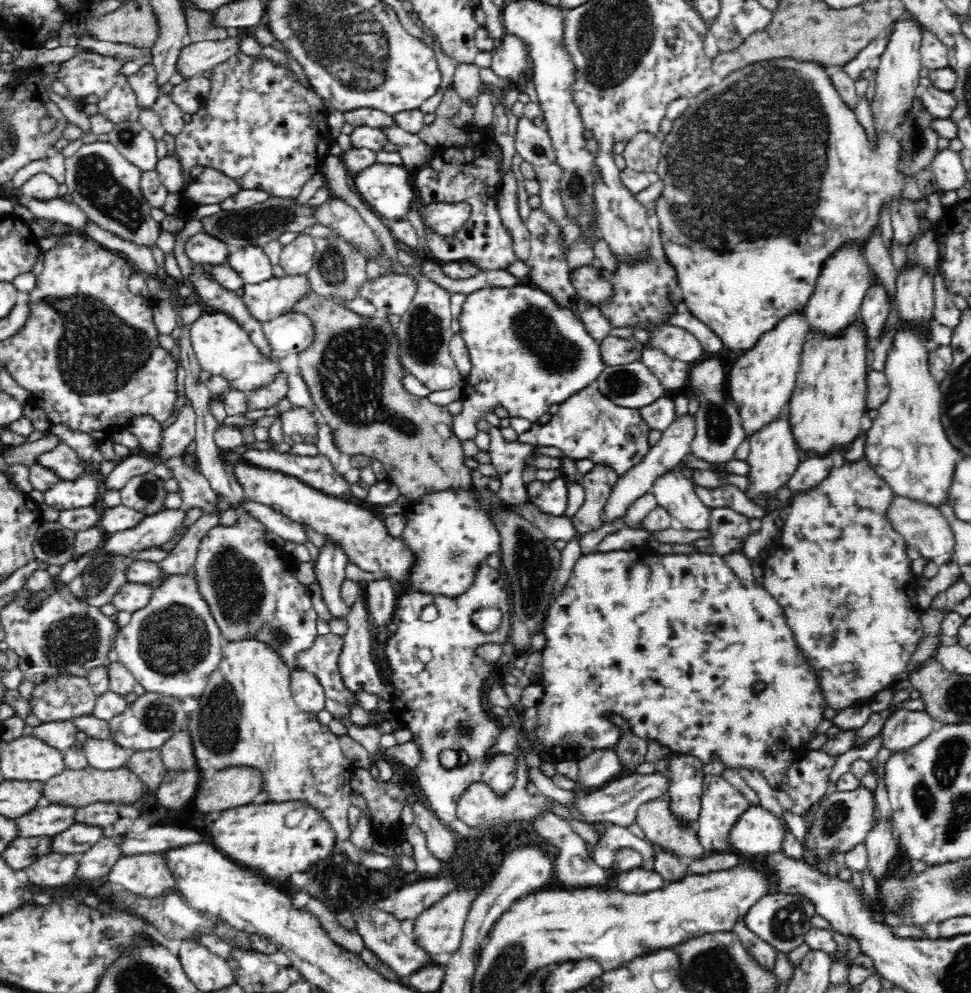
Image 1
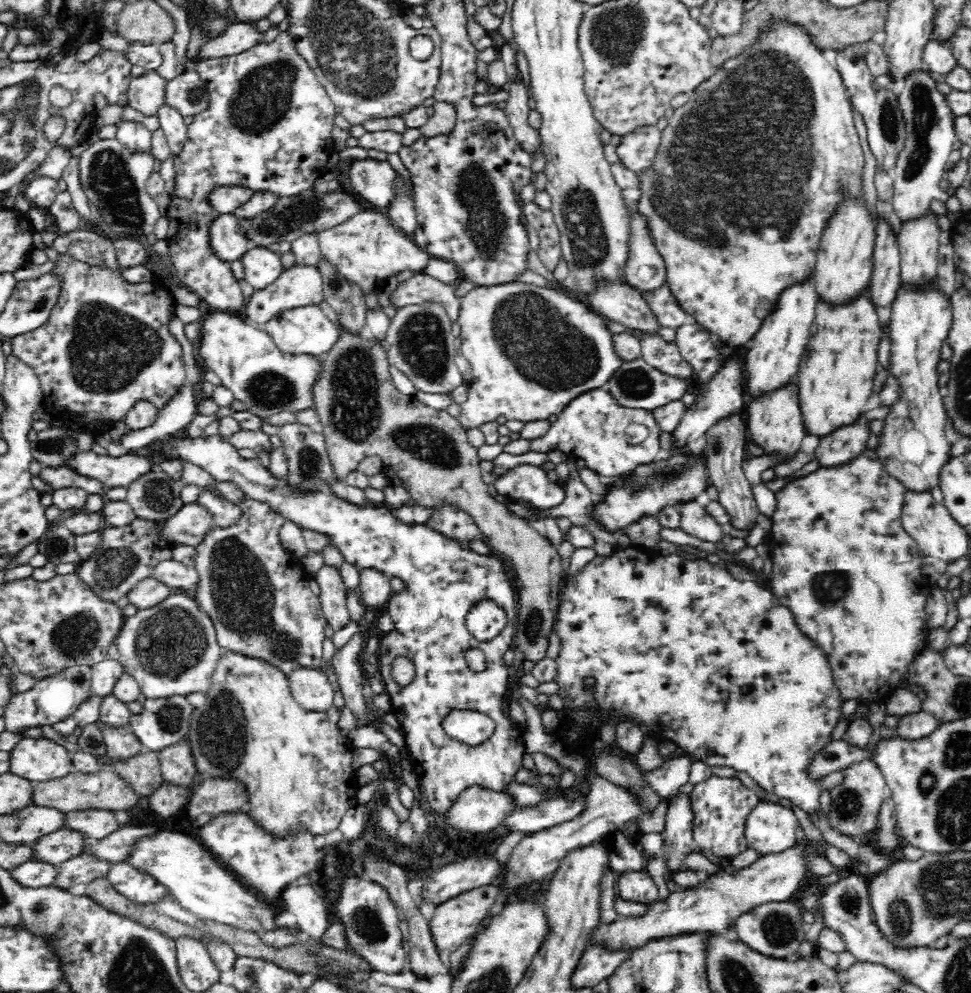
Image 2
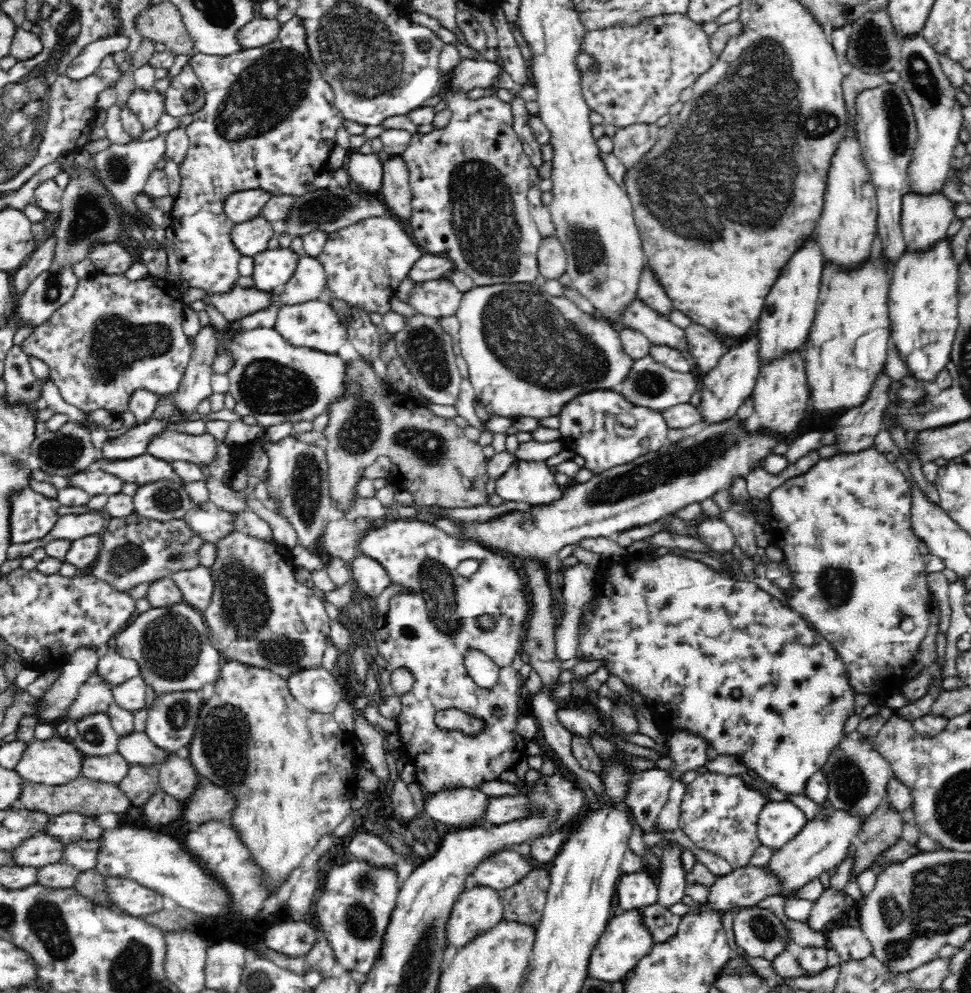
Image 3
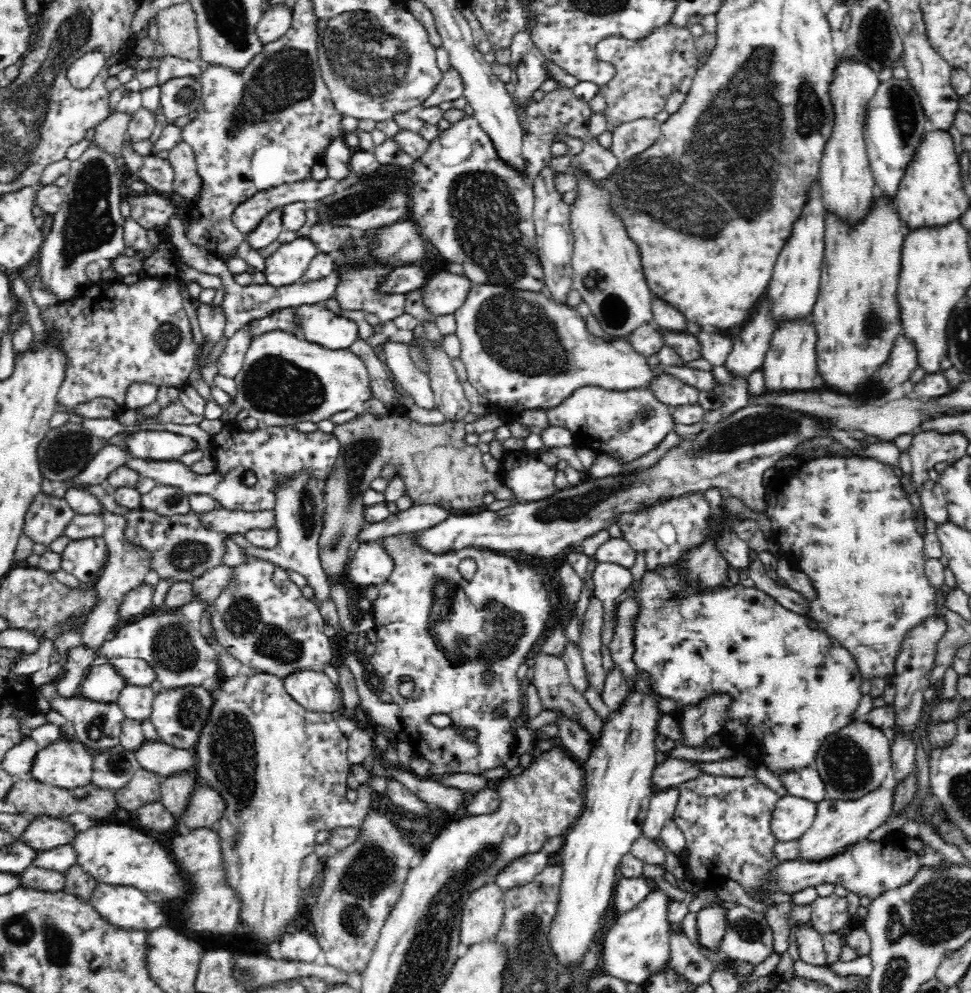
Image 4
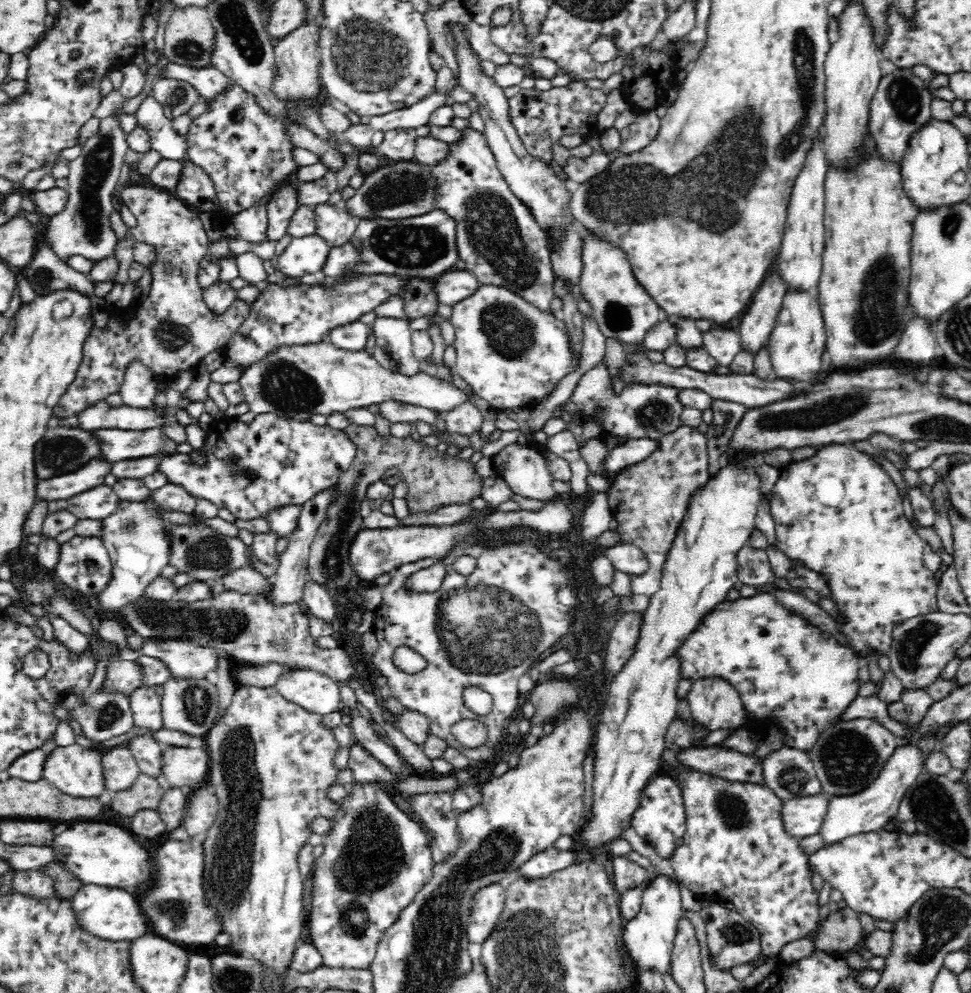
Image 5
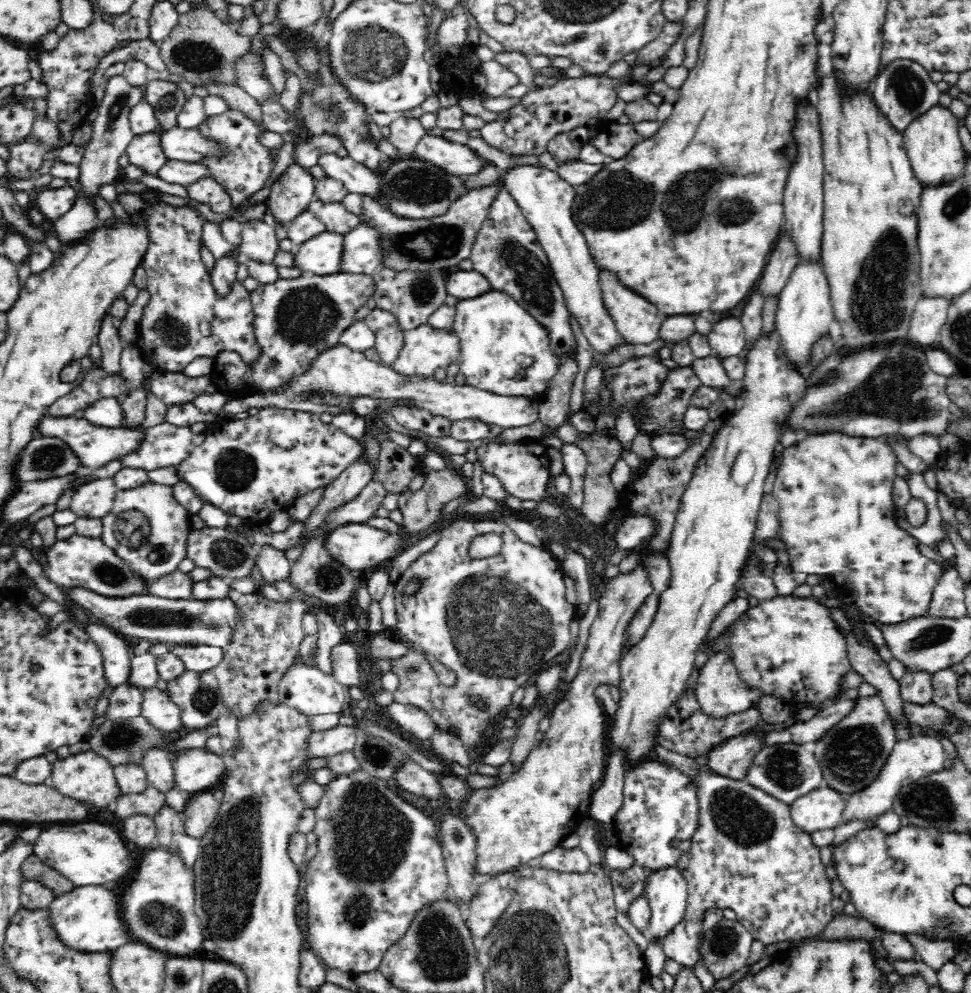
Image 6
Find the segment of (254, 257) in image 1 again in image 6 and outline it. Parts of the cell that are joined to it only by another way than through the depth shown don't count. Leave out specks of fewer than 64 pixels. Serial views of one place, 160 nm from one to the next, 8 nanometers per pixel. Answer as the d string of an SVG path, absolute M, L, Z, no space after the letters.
M322 232L315 237L309 238L293 248L294 268L302 270L304 275L325 276L335 274L340 271L340 257L342 250L343 235L332 232Z

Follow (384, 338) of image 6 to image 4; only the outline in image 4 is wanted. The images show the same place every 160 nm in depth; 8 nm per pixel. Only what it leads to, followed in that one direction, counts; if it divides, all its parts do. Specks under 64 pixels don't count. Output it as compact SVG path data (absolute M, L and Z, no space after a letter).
M389 341L381 346L381 356L398 380L400 388L414 400L418 408L434 410L436 403L429 378L412 361L409 351L410 345L404 342Z

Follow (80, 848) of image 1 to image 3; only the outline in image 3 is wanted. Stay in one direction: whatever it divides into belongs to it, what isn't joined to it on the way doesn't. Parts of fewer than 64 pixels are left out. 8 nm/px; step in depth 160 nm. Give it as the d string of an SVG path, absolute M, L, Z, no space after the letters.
M50 833L38 834L27 838L18 848L12 850L13 864L40 868L60 862L64 858L66 846L67 844L60 841L60 838Z

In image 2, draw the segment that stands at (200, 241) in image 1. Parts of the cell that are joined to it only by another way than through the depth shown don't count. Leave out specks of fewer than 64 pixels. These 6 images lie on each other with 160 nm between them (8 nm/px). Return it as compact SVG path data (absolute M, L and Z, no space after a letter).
M221 214L214 219L207 230L209 251L224 262L238 260L250 248L247 238L239 225L239 219L233 214Z

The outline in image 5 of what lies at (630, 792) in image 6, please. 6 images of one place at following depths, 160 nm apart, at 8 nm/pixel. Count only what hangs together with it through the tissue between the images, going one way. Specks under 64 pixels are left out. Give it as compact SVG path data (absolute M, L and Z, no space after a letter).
M663 770L658 776L653 777L651 782L648 782L647 790L644 790L644 798L640 802L640 808L636 810L636 814L632 818L632 827L636 829L636 833L640 837L646 840L650 847L656 850L658 855L670 859L676 850L673 840L684 834L684 821L684 805L682 804L678 782L674 776L668 775Z

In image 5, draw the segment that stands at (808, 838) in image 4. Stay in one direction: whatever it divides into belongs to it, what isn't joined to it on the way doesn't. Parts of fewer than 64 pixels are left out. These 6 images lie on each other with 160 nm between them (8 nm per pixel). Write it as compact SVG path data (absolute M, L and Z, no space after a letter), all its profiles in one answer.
M900 746L880 771L878 778L858 794L829 796L817 836L824 846L830 846L858 834L868 834L883 830L884 826L897 815L900 803L906 791L914 784L920 772L925 771L925 762L919 750L912 746Z

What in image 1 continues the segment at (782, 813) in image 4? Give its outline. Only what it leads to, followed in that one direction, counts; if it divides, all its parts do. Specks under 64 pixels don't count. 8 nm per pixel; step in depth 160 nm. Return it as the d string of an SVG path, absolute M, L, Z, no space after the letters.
M761 805L749 806L729 830L729 846L741 855L782 850L784 821Z

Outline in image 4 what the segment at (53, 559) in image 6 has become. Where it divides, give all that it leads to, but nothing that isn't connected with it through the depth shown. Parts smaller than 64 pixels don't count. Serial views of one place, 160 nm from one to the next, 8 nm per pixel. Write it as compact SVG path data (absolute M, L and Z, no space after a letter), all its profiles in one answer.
M103 536L71 541L64 552L62 552L61 557L62 570L76 576L83 585L93 585L106 564L107 544L105 543Z

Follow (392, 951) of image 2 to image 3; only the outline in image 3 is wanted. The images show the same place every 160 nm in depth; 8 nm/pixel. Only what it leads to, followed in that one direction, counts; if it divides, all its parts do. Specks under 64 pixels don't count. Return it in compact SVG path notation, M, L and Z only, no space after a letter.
M353 858L328 872L322 896L315 904L315 920L317 928L326 933L337 961L347 972L357 971L367 976L379 960L385 946L384 936L396 908L397 878L398 872L391 868L374 868Z

